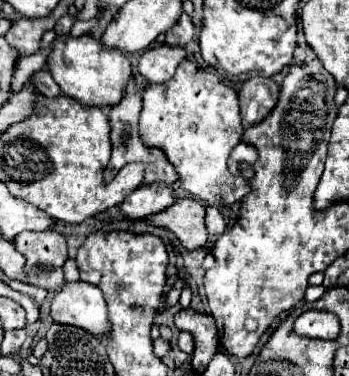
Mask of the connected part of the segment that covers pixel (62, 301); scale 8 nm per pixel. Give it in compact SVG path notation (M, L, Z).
M65 283L63 289L53 297L51 301L51 319L61 325L75 325L79 329L85 329L97 339L105 339L107 333L111 331L111 321L107 315L107 303L103 299L103 293L97 291L95 285L89 283Z

